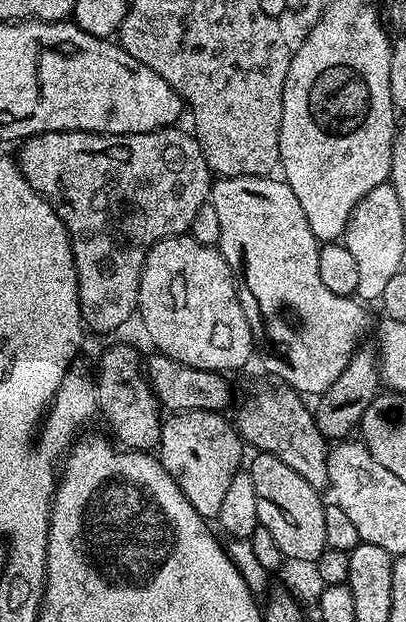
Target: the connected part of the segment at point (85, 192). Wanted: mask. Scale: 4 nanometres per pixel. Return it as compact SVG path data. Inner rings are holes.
M178 126L162 127L160 131L149 133L133 133L132 135L98 135L96 131L44 131L41 135L32 135L22 140L23 147L17 154L19 172L29 181L29 185L51 203L51 207L59 215L59 220L67 226L67 233L71 237L71 248L75 257L77 279L79 281L79 308L88 328L95 331L115 331L130 321L131 315L136 314L139 306L139 282L143 272L143 262L149 249L157 241L169 239L172 235L186 235L193 225L193 217L197 217L197 209L211 198L213 172L207 166L199 141L194 134L178 131Z

